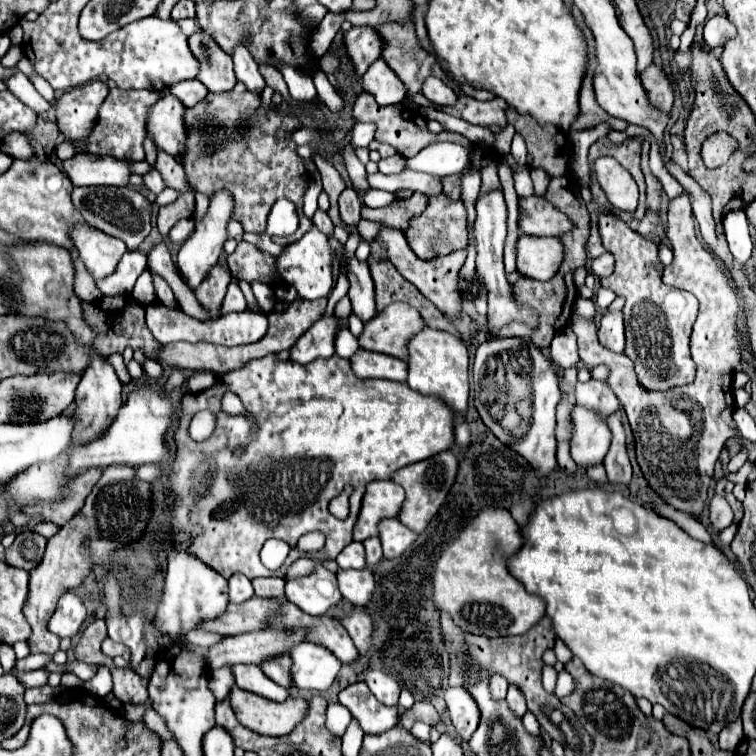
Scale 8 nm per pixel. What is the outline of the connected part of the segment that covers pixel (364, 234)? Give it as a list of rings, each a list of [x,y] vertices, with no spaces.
[[[363,218],[357,224],[359,235],[366,241],[372,241],[375,239],[376,236],[379,235],[379,229],[381,229],[381,225],[379,225],[379,223]]]

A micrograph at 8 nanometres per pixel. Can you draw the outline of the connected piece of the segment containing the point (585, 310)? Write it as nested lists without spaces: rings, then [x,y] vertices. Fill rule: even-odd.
[[[579,298],[573,305],[573,313],[593,321],[596,313],[595,305],[593,305],[593,301],[589,299]]]

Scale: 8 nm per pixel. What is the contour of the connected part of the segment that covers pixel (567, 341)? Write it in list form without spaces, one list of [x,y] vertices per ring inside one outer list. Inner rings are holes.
[[[561,329],[557,331],[557,335],[551,341],[551,357],[555,359],[555,363],[563,369],[579,363],[579,355],[577,355],[577,337],[571,329]]]

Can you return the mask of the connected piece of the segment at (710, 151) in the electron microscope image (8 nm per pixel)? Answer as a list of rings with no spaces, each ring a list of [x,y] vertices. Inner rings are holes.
[[[724,131],[709,136],[702,145],[701,156],[709,169],[719,167],[738,148],[736,140]]]

